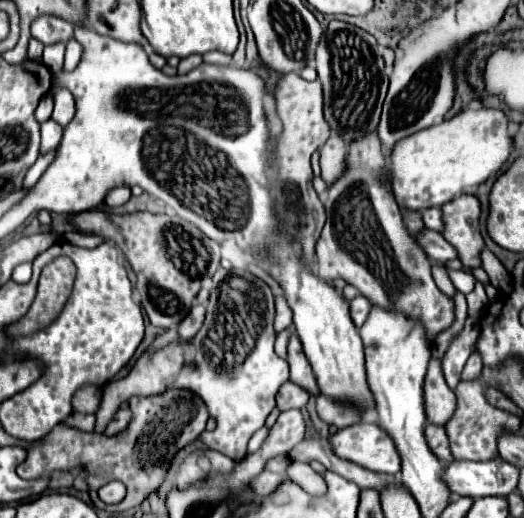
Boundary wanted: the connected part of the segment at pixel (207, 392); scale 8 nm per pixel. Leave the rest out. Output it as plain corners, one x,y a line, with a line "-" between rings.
242,270
228,272
224,282
212,288
204,326
190,344
170,344
152,356
144,352
124,380
108,382
102,388
94,432
104,434
108,422
118,412
120,402
132,396
160,394
172,386
188,388
202,396
210,416
216,418
216,430
204,430
198,440
208,448
230,456
234,462
240,462
246,458
248,440
264,426
272,412
272,400
278,388
288,380
286,362
274,352
272,322
274,306
268,284

